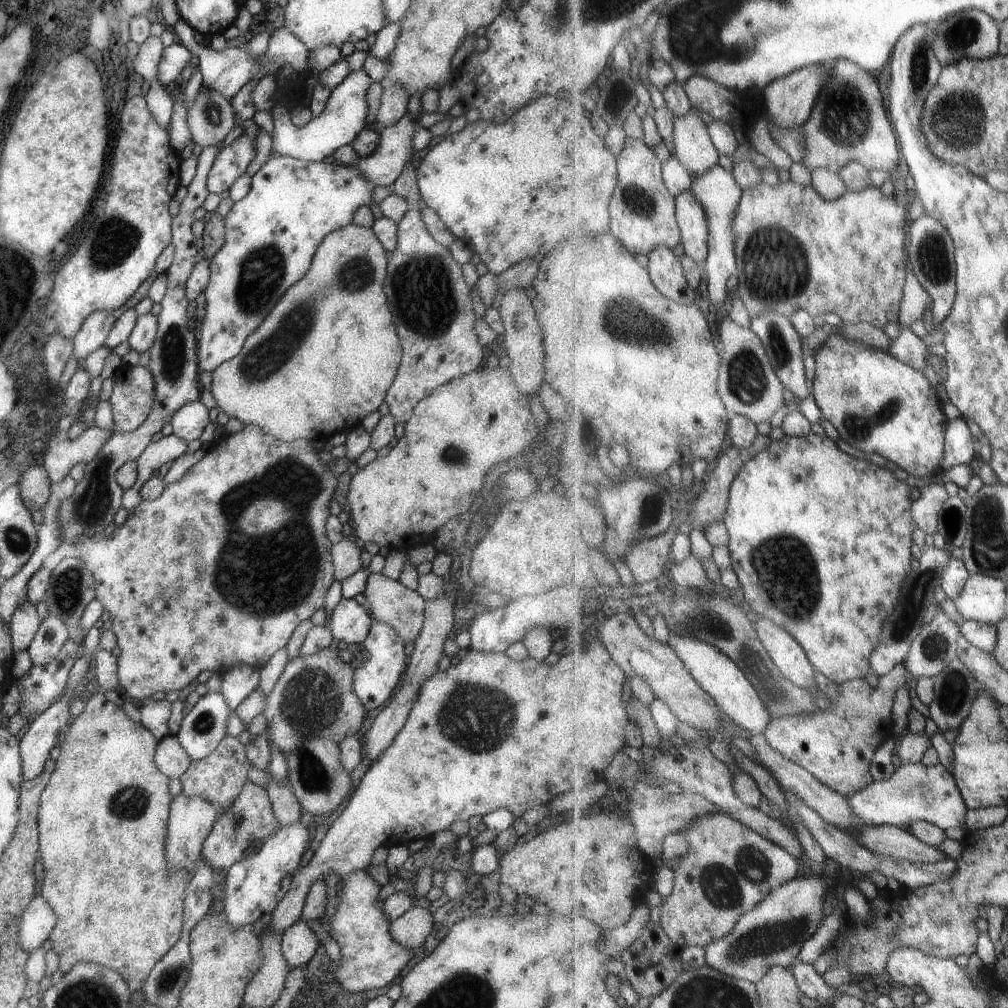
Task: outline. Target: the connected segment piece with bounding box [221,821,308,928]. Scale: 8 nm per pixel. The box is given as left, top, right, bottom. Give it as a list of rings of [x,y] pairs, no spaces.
[[[299,821],[279,827],[269,837],[264,838],[259,852],[245,856],[234,862],[228,869],[224,881],[222,913],[233,927],[251,925],[261,914],[271,912],[281,897],[289,890],[291,879],[297,870],[307,841],[307,830]]]

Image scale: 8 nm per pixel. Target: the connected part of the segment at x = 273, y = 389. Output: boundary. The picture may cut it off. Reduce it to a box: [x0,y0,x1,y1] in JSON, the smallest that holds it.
[209,222,402,442]

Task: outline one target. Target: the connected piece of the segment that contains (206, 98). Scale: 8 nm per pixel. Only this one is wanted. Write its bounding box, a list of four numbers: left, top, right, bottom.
[186,84,236,148]

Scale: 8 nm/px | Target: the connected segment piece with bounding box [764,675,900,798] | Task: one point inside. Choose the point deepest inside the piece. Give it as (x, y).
(837, 745)

